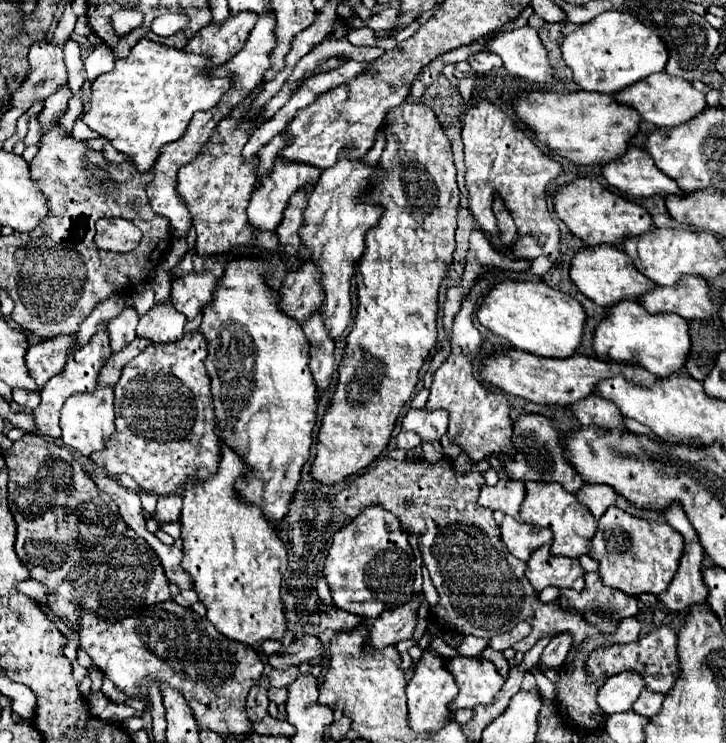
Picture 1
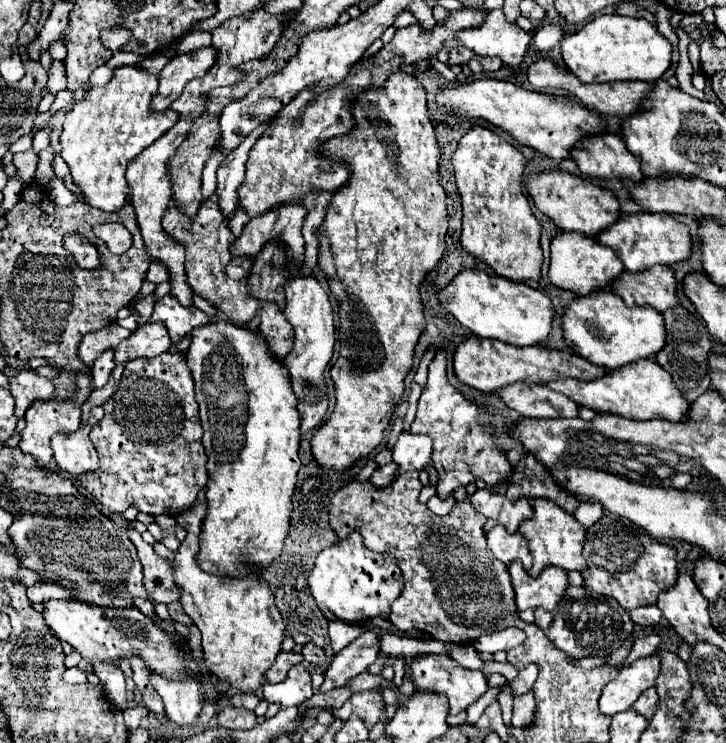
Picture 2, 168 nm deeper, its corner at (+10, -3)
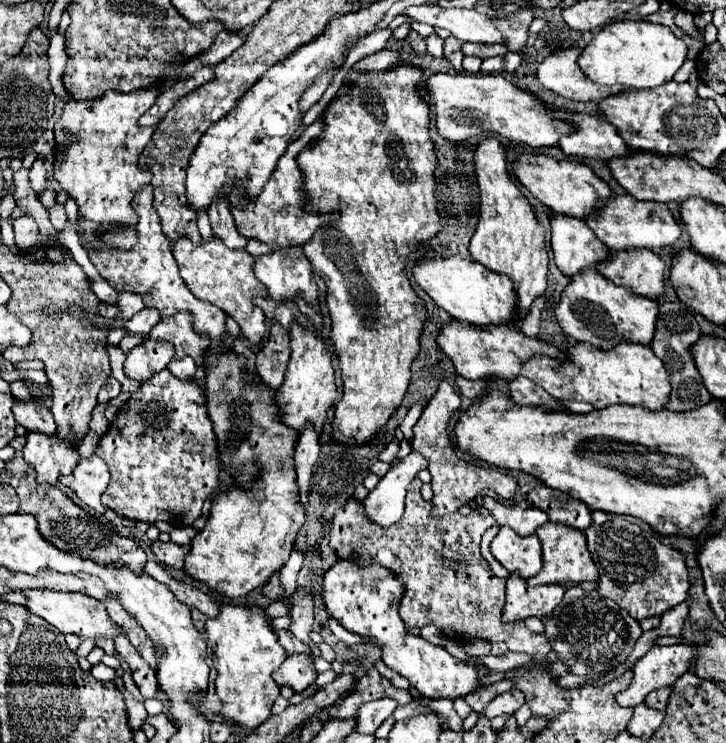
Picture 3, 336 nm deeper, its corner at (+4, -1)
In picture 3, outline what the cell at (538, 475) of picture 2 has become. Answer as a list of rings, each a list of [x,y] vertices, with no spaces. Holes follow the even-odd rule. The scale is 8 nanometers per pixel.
[[[544,483],[536,485],[526,495],[526,501],[528,501],[528,505],[538,507],[544,513],[548,513],[550,521],[554,521],[554,523],[564,523],[564,525],[570,525],[570,527],[576,527],[582,531],[588,529],[592,523],[590,509],[582,501],[568,497],[568,493],[548,489]]]

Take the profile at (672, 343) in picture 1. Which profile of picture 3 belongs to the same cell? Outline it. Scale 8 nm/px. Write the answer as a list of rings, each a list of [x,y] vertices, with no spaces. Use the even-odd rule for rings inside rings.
[[[596,269],[594,273],[580,273],[580,277],[572,277],[568,287],[562,291],[562,299],[556,305],[556,319],[564,333],[578,343],[590,343],[598,349],[614,349],[620,341],[628,343],[640,343],[650,345],[652,337],[656,333],[656,317],[658,317],[658,303],[648,297],[636,297],[634,293],[628,293],[628,289],[620,289],[620,285],[612,285],[606,277],[602,277]]]

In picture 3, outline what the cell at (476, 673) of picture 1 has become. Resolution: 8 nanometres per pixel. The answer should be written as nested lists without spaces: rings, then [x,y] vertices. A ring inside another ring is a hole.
[[[356,555],[348,559],[338,559],[324,573],[322,597],[328,615],[338,619],[340,625],[352,633],[376,639],[376,645],[382,649],[382,661],[390,669],[406,677],[422,697],[454,701],[458,697],[474,693],[480,687],[476,667],[470,667],[468,663],[454,659],[444,647],[432,645],[418,635],[408,635],[406,625],[398,615],[402,595],[404,585],[396,581],[396,577],[392,577],[392,571],[376,563],[362,563],[356,559]]]

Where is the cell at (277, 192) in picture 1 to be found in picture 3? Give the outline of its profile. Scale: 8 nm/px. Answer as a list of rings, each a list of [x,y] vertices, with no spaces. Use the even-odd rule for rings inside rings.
[[[292,245],[292,247],[280,247],[270,251],[268,255],[258,255],[254,257],[254,265],[252,265],[254,275],[268,287],[268,293],[276,299],[276,301],[284,301],[284,299],[294,299],[298,293],[304,295],[306,303],[312,305],[314,309],[318,303],[318,287],[314,283],[312,277],[312,265],[308,263],[308,257],[304,255],[304,249],[300,245]]]

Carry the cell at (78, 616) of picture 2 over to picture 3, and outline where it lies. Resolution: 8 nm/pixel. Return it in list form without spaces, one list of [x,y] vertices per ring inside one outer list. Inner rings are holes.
[[[24,591],[26,595],[26,603],[24,607],[28,607],[28,611],[32,611],[34,615],[46,619],[50,625],[54,625],[60,633],[64,635],[78,635],[82,639],[114,639],[118,635],[126,635],[128,631],[122,625],[116,625],[106,607],[102,605],[102,601],[82,595],[82,593],[58,593],[58,591]]]

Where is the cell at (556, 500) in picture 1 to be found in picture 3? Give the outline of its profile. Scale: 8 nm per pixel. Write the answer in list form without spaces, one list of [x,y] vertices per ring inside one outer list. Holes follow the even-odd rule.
[[[544,523],[542,529],[536,531],[540,543],[542,543],[542,559],[544,565],[538,571],[538,575],[534,575],[532,579],[528,579],[530,585],[546,585],[546,583],[562,583],[566,587],[578,585],[582,581],[598,581],[598,569],[588,553],[588,545],[586,545],[586,535],[580,529],[572,529],[568,525],[560,525],[560,523]]]

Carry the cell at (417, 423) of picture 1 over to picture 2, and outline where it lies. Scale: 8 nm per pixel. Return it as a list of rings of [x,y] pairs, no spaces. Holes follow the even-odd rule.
[[[400,433],[398,443],[392,451],[392,459],[398,465],[394,479],[406,471],[422,471],[430,465],[432,455],[432,439],[426,435]]]

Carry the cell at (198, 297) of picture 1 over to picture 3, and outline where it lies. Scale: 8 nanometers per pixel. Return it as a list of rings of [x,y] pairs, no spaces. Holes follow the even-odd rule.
[[[188,311],[162,319],[152,327],[148,337],[174,343],[176,357],[182,359],[184,355],[190,355],[194,357],[196,365],[202,365],[202,355],[210,347],[210,337],[206,337],[204,333],[196,333],[192,325],[192,313]]]

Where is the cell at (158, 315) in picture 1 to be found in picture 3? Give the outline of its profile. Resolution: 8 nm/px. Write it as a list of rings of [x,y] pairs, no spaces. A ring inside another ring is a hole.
[[[146,337],[136,345],[124,361],[124,373],[136,381],[146,381],[152,373],[164,369],[174,357],[174,345]]]

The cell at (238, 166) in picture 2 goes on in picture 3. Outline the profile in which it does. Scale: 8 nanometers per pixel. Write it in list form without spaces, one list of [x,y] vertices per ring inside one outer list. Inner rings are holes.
[[[220,195],[212,201],[210,209],[208,209],[208,215],[210,215],[210,223],[212,223],[212,233],[216,237],[220,237],[228,247],[232,249],[242,249],[246,247],[246,239],[236,231],[236,225],[234,225],[234,217],[230,213],[230,201],[228,201],[228,195]]]

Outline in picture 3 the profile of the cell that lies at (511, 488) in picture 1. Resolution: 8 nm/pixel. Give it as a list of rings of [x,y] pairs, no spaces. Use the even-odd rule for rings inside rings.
[[[484,497],[484,509],[488,509],[498,525],[512,527],[518,535],[532,535],[538,527],[548,521],[548,515],[536,507],[530,507],[526,501],[506,503],[492,497]]]

